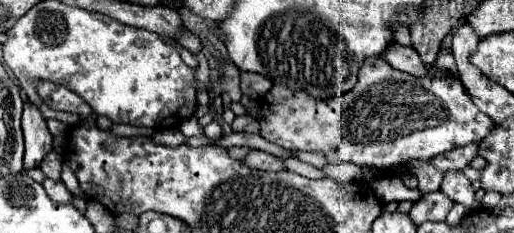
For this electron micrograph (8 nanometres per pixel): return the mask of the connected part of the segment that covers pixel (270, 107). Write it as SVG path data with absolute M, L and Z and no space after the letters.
M367 59L359 71L359 81L353 91L347 91L341 97L329 101L317 101L303 91L291 91L281 85L273 85L263 99L263 121L261 135L285 149L299 151L319 151L329 163L353 161L357 165L373 165L379 171L397 171L399 165L405 165L409 159L429 161L433 155L463 147L469 143L479 143L493 131L495 123L489 115L481 113L479 107L471 101L461 81L455 77L413 77L401 73L385 63L385 59Z

